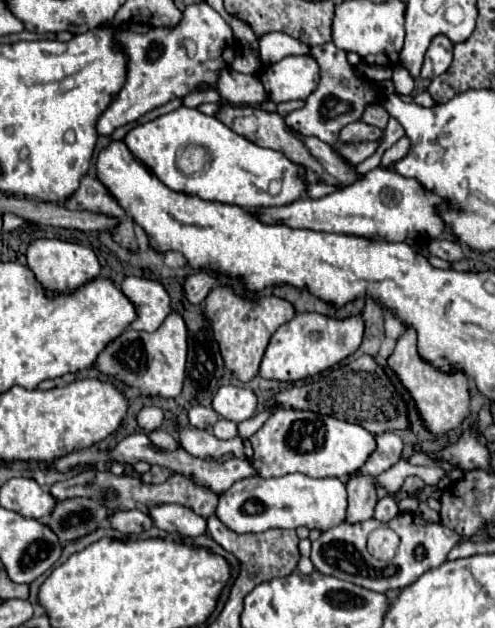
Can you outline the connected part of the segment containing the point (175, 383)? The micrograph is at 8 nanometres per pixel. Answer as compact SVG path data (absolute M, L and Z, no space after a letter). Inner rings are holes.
M169 313L163 325L153 331L133 331L125 329L115 341L111 341L95 359L93 367L103 375L109 375L127 387L139 389L147 397L171 399L181 393L187 361L187 327L181 315Z

